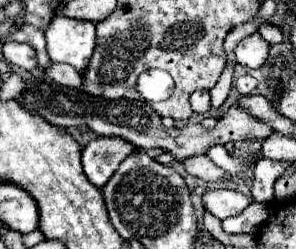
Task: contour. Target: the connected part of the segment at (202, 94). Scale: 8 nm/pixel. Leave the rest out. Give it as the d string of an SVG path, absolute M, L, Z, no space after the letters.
M195 90L191 94L191 108L193 112L207 112L209 110L209 90Z

